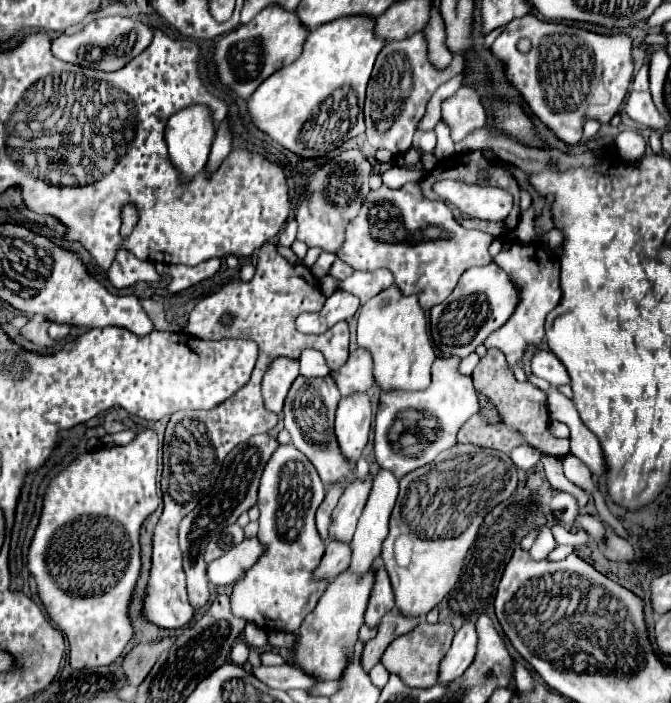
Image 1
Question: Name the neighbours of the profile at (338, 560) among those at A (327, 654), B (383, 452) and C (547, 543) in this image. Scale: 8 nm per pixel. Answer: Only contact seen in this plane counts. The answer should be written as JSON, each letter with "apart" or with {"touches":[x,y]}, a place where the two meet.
{"A":{"touches":[337,574]},"B":"apart","C":"apart"}

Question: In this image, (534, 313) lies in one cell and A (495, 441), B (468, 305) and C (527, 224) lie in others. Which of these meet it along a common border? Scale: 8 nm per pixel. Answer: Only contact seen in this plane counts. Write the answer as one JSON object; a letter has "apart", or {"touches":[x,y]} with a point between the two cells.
{"A":{"touches":[503,355]},"B":{"touches":[518,301]},"C":{"touches":[523,242]}}

